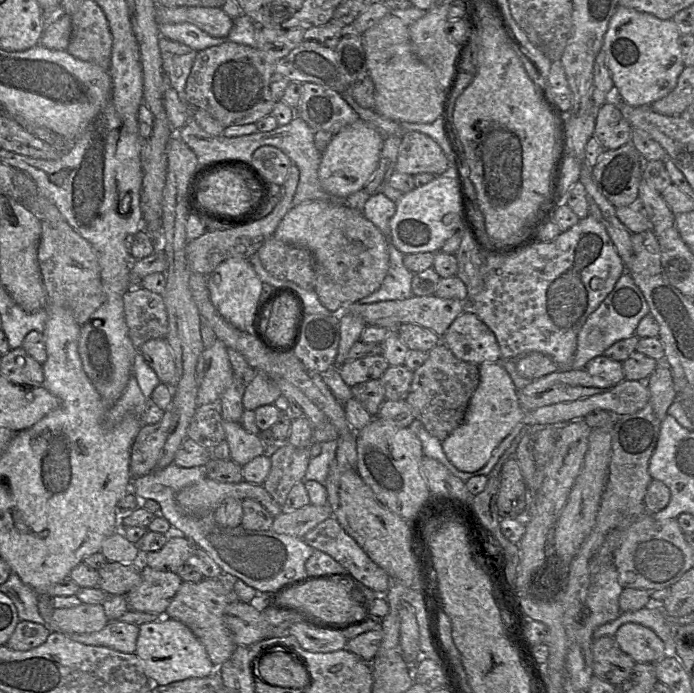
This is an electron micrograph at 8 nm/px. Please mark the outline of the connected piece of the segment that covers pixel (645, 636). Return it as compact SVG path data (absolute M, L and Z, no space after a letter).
M637 623L623 624L614 638L635 663L656 663L669 654L664 642L653 630Z

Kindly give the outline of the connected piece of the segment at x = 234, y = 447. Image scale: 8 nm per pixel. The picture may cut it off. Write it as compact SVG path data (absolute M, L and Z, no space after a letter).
M223 421L223 428L230 450L230 459L240 466L265 454L265 447L258 435L248 433L240 422Z

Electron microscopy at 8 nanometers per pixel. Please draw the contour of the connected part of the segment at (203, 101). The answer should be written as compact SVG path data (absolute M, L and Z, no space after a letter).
M230 41L197 52L185 87L188 106L206 111L223 127L257 123L277 104L270 89L277 61L256 47Z

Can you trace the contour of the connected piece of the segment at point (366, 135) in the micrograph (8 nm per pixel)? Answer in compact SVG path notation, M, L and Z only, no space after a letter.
M360 118L333 135L322 153L318 169L322 189L329 194L344 198L363 189L378 166L383 142L384 137L381 133Z

